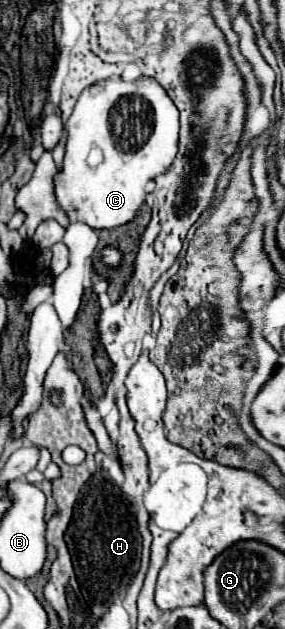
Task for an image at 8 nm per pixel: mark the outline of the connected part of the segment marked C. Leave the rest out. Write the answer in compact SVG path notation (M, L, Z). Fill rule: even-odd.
M138 77L136 81L102 79L86 87L68 119L66 155L62 167L54 175L54 197L62 211L68 215L70 223L82 221L92 229L116 229L136 219L140 207L146 199L146 183L156 175L164 173L178 147L178 109L156 83L156 79Z

